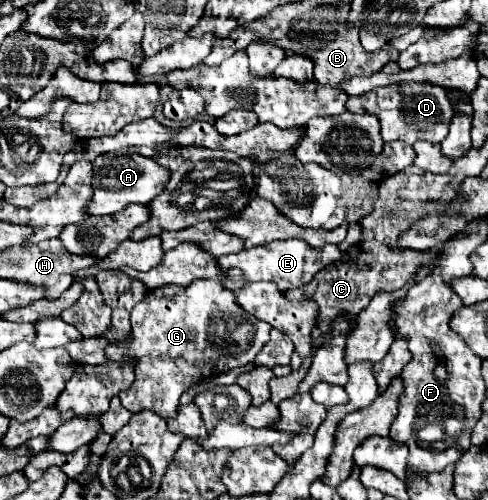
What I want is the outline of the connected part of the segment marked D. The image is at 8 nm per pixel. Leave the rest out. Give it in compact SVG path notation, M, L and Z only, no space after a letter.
M428 82L390 84L386 88L374 88L362 96L350 96L346 102L346 108L356 114L376 116L382 126L380 136L384 142L402 140L408 144L414 144L416 140L426 140L434 144L442 142L442 138L446 138L450 118L454 116L446 90Z

